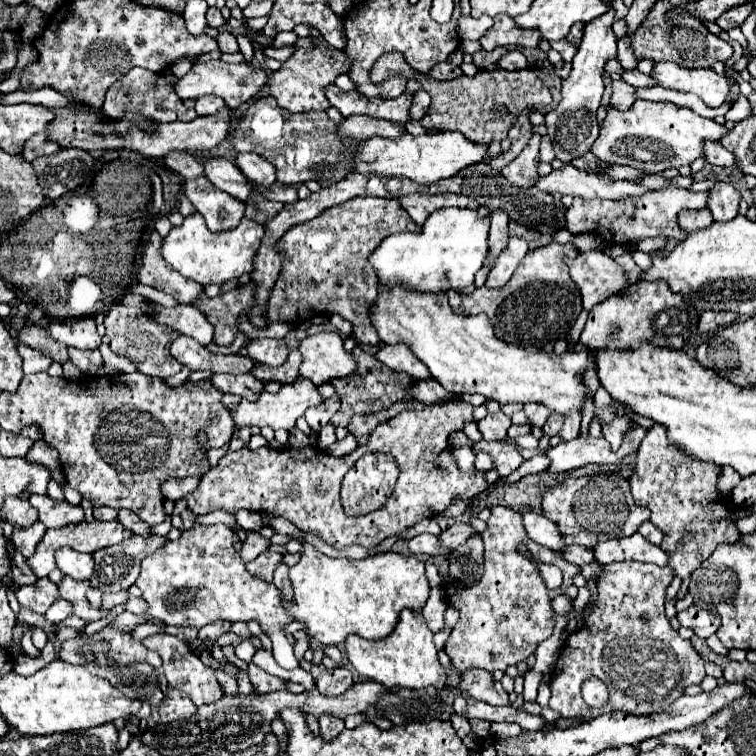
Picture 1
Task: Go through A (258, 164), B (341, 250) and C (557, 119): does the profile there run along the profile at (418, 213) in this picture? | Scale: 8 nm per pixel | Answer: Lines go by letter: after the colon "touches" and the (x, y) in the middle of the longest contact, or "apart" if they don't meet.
A: apart
B: touches (407, 213)
C: apart

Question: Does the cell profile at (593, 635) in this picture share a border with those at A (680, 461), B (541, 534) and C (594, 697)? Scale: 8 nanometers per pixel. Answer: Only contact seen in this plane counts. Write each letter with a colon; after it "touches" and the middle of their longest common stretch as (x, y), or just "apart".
A: touches (673, 569)
B: apart
C: touches (606, 689)

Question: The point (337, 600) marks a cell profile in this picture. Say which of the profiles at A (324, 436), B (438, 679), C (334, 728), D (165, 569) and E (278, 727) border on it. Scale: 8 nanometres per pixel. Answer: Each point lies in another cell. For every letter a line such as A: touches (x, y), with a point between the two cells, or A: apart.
A: apart
B: touches (384, 636)
C: apart
D: touches (289, 612)
E: apart

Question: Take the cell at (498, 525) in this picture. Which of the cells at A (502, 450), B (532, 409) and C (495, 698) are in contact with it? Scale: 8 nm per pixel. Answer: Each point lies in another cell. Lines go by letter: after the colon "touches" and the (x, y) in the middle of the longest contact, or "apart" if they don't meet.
A: apart
B: apart
C: touches (477, 668)

